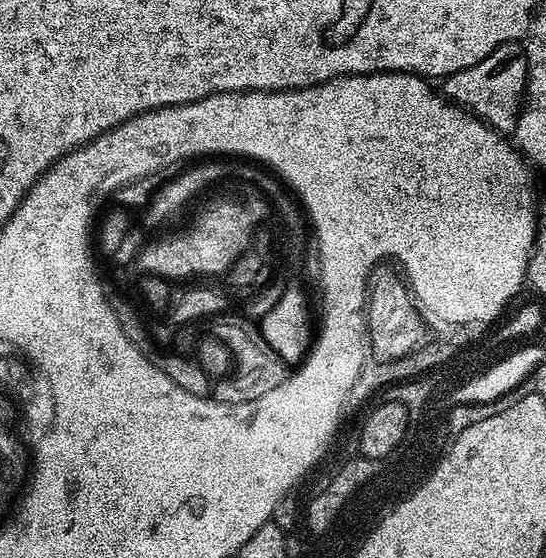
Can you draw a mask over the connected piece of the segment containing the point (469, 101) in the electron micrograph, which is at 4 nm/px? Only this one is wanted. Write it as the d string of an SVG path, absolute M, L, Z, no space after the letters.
M507 42L494 48L490 56L478 60L478 64L449 74L443 79L442 93L449 102L461 106L492 129L512 132L516 129L516 117L520 115L526 98L527 85L528 61L524 59L521 43Z

